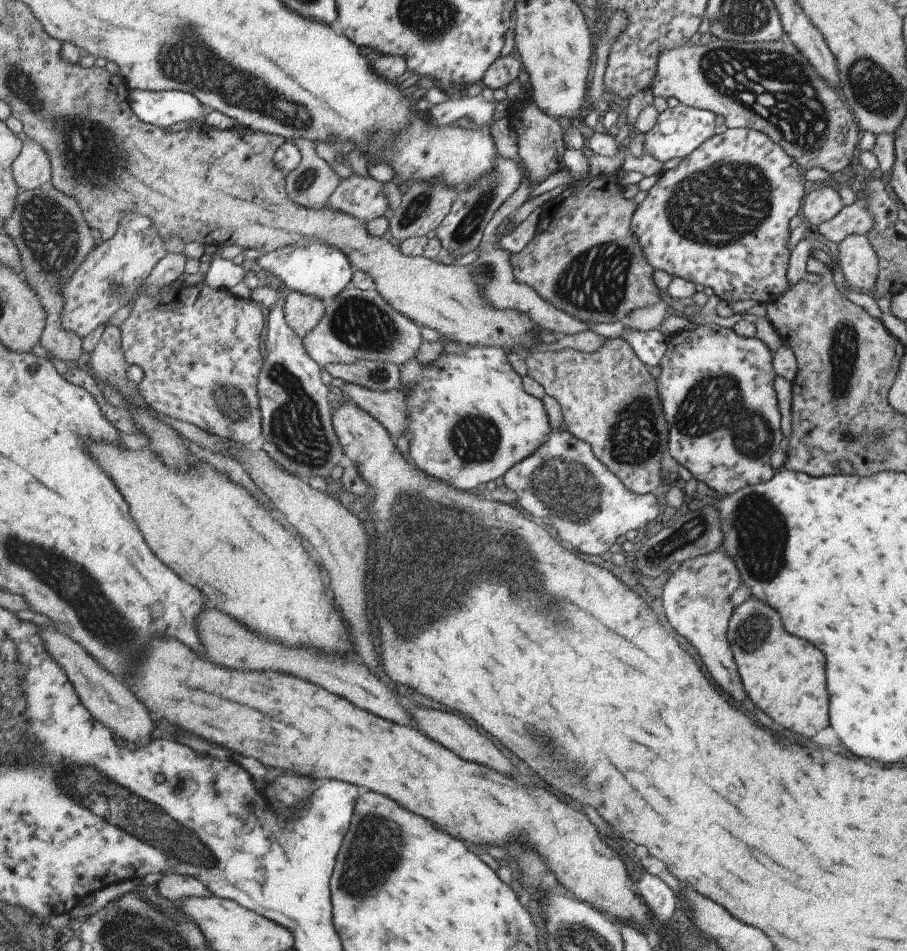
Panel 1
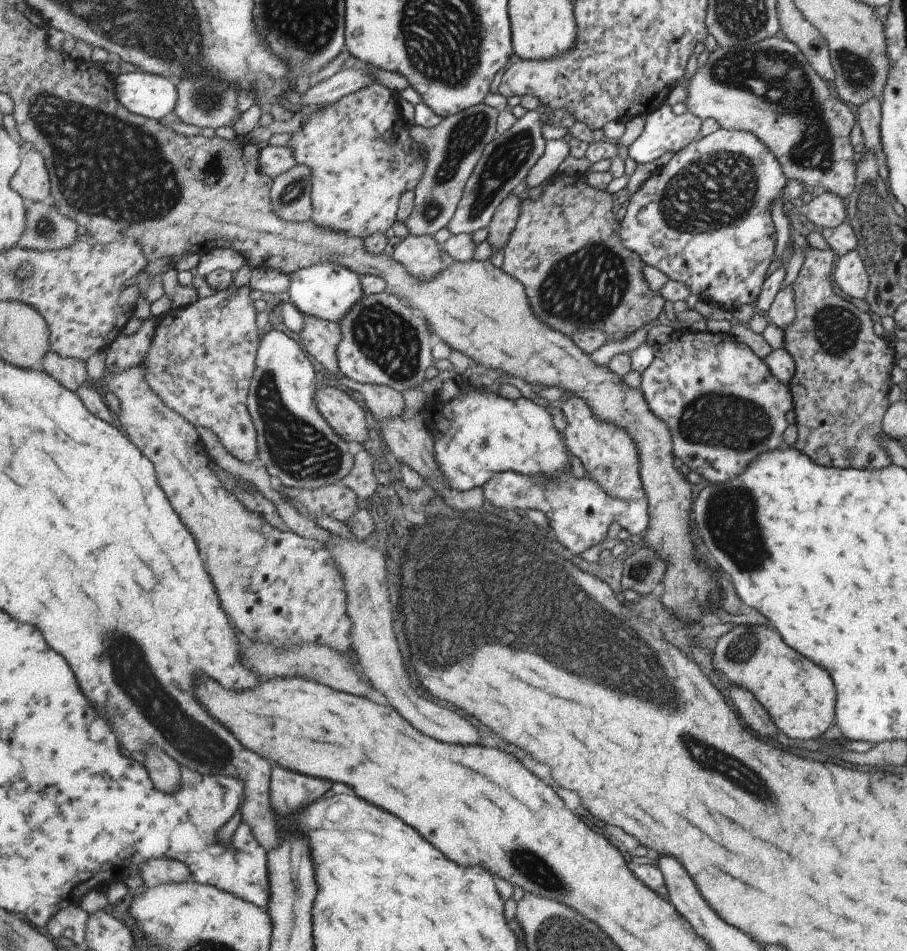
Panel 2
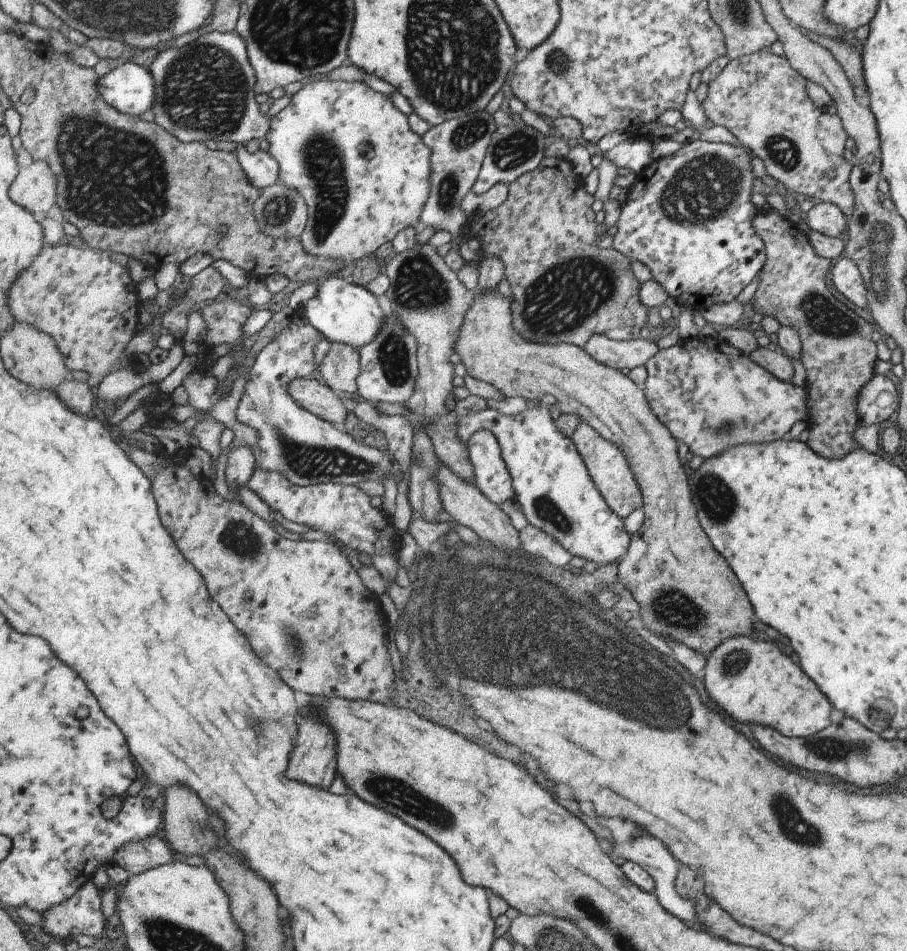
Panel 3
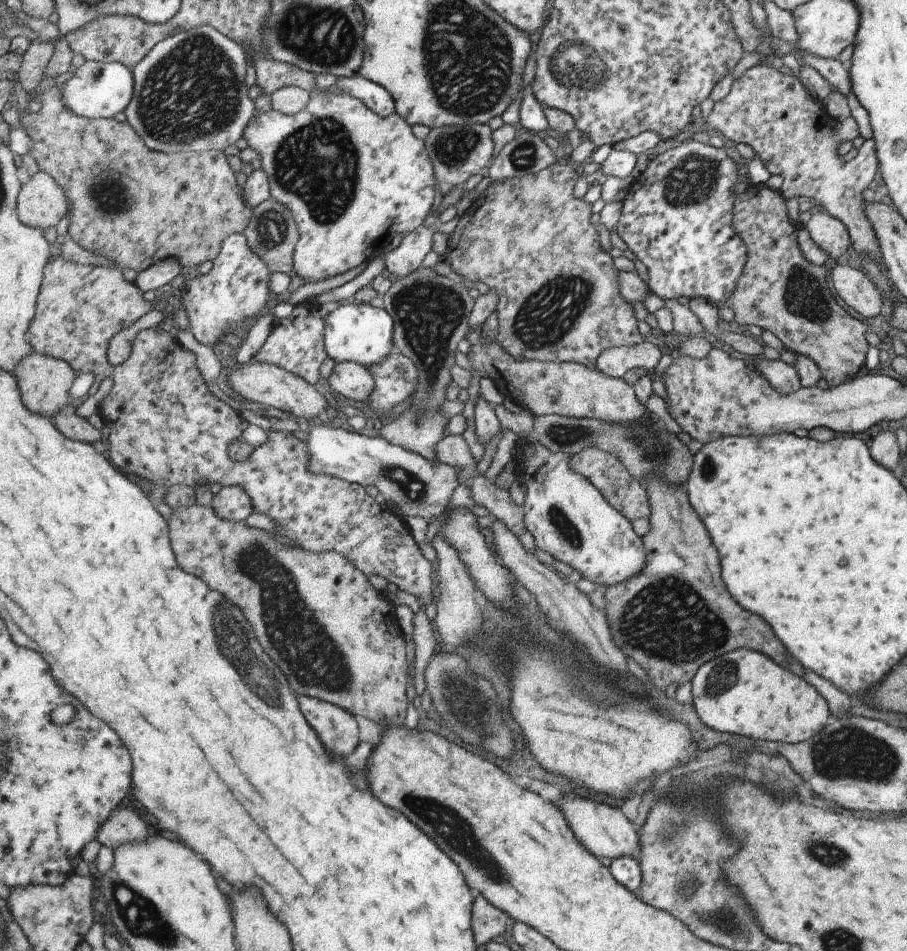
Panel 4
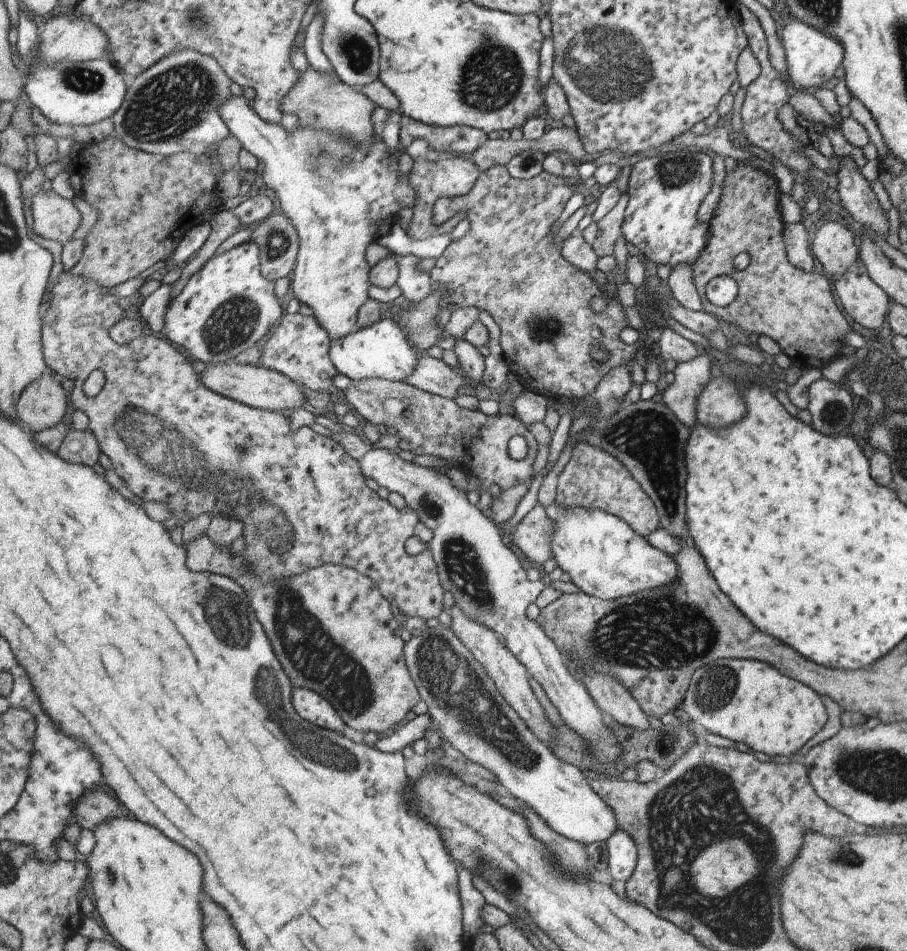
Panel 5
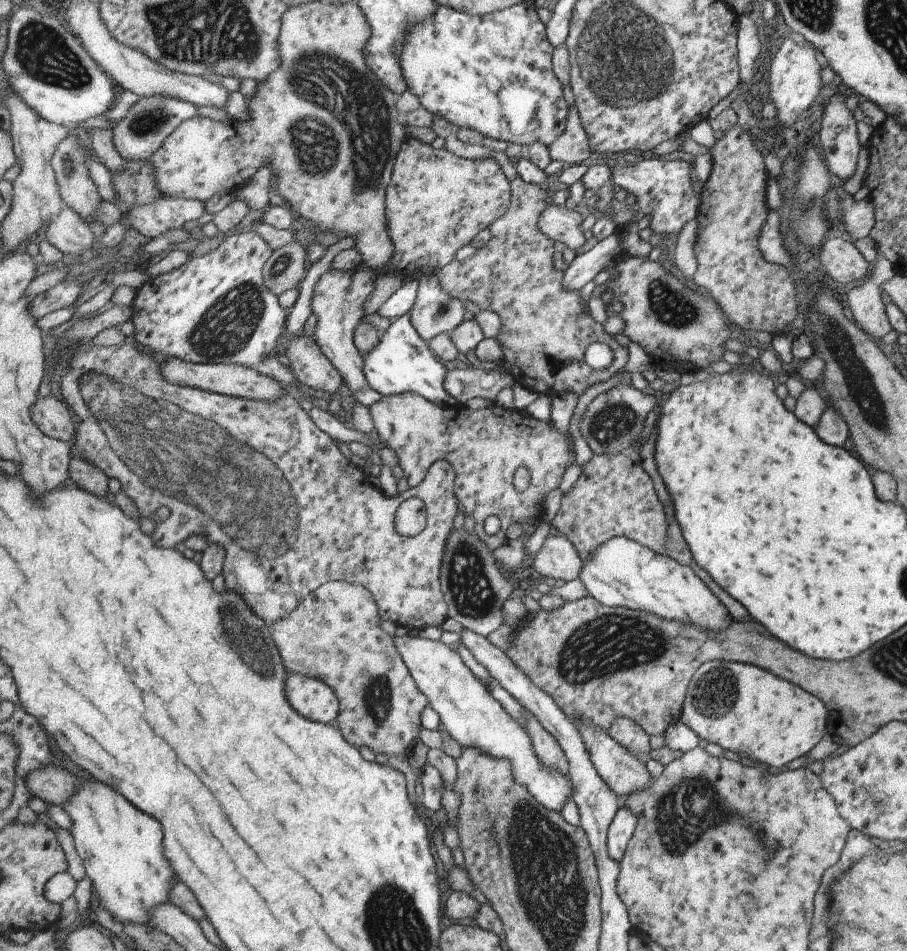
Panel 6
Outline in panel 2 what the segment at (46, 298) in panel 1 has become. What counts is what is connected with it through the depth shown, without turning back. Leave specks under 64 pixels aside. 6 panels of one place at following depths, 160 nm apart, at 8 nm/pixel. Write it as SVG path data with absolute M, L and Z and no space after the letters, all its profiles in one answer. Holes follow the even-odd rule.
M52 201L33 203L28 210L28 227L17 248L48 251L71 247L77 242L79 225L65 216ZM53 350L45 357L42 368L59 384L77 394L87 382L87 368L83 361L61 356Z

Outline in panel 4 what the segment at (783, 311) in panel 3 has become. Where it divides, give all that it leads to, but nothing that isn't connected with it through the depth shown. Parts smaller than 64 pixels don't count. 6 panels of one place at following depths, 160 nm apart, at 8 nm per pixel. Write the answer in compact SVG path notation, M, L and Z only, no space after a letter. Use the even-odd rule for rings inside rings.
M751 184L732 200L731 226L736 237L746 248L746 259L741 274L736 278L736 286L732 293L719 307L725 306L733 310L733 321L737 324L755 324L761 330L769 330L781 342L782 346L795 354L811 359L822 378L829 387L837 386L862 372L864 354L869 345L865 340L868 328L865 323L851 317L831 295L825 281L825 270L828 265L814 265L805 260L796 243L797 229L787 217L784 198L765 184Z

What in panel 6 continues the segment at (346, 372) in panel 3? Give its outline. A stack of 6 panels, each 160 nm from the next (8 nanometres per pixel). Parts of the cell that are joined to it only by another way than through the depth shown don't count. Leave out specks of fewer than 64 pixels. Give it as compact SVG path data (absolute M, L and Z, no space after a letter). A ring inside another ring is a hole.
M403 393L402 395L393 395L392 397L381 396L381 401L371 405L369 408L371 409L371 414L376 426L376 432L379 436L379 440L385 442L386 446L394 451L398 458L398 464L404 472L403 477L408 480L411 487L423 484L424 480L427 479L428 472L437 461L447 461L453 465L456 472L456 485L454 491L456 497L458 498L460 509L462 511L464 510L465 517L469 516L474 520L474 532L482 541L484 541L486 545L488 545L488 549L491 552L495 552L497 548L505 546L508 540L507 530L509 530L513 524L521 524L521 522L527 522L527 520L531 520L531 518L537 519L538 517L541 517L541 514L543 514L543 502L545 502L545 498L549 496L549 492L553 492L555 488L559 488L559 484L561 484L563 474L567 472L567 468L569 468L569 466L573 466L573 464L577 464L577 460L575 460L575 444L573 444L573 440L571 438L568 439L565 435L561 434L561 432L559 432L559 430L557 430L552 423L545 422L545 420L538 420L535 416L532 417L530 414L522 413L514 408L509 409L508 407L490 404L481 410L465 410L465 412L462 413L460 406L446 407L444 409L443 407L433 404L432 401L427 400L425 397L416 395L415 393ZM521 466L525 466L525 468L529 470L530 482L525 491L517 492L517 490L515 490L515 486L513 486L513 480L515 480L515 472L517 472L517 468L521 468ZM487 516L497 516L501 522L498 532L491 536L485 532L485 526L483 526L483 524L485 524L485 520L487 520Z

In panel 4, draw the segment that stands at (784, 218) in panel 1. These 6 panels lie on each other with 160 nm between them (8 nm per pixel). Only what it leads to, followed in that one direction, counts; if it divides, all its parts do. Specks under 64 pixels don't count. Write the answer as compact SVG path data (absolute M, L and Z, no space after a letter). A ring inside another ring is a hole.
M689 139L683 141L679 146L669 149L658 154L651 159L645 169L636 177L635 180L625 188L625 196L619 209L618 221L616 224L616 233L623 240L625 246L635 255L635 258L645 266L647 270L647 288L655 296L661 299L676 299L678 296L685 298L704 298L710 305L722 303L732 293L733 287L736 286L736 278L741 274L746 259L746 248L744 244L736 237L731 226L732 218L732 200L733 194L729 188L737 183L737 170L735 169L736 158L723 149L718 149L709 145Z

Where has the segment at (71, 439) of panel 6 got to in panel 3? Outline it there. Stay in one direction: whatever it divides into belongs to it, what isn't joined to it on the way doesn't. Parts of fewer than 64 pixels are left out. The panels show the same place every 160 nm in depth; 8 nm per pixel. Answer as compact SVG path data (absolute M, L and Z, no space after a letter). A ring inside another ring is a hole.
M16 320L14 326L15 328L1 340L5 366L9 368L9 372L13 372L13 376L17 376L17 380L25 380L25 384L33 384L35 388L56 392L56 388L64 383L71 371L56 340L32 325L19 324Z

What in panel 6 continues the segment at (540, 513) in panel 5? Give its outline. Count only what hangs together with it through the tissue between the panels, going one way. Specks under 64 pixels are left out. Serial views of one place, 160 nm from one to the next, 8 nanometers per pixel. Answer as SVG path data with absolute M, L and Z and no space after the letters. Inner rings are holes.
M549 534L535 554L533 566L544 577L571 582L580 578L582 560L576 546L565 535Z

